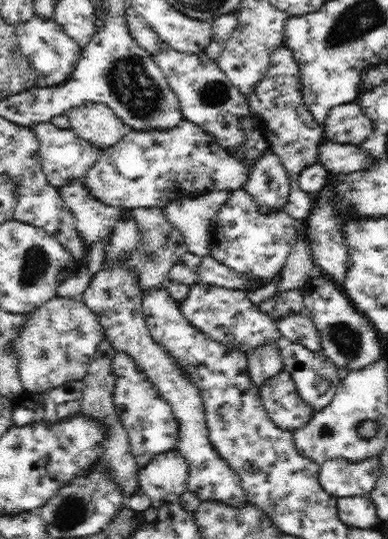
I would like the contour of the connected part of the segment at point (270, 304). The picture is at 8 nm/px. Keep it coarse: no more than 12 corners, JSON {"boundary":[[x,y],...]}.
{"boundary":[[304,233],[282,267],[275,296],[260,310],[271,314],[286,290],[300,289],[320,274]]}

